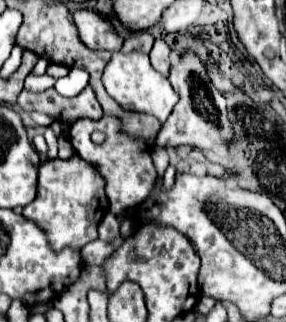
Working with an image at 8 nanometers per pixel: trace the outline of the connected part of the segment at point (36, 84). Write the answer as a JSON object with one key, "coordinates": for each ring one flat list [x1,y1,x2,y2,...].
{"coordinates":[[29,74,29,76,25,78,25,88,31,90,31,92,43,92,43,90,47,90,47,88,53,88,53,84,55,84,55,80,53,80,51,76,47,76,47,74,43,74,43,76]]}

